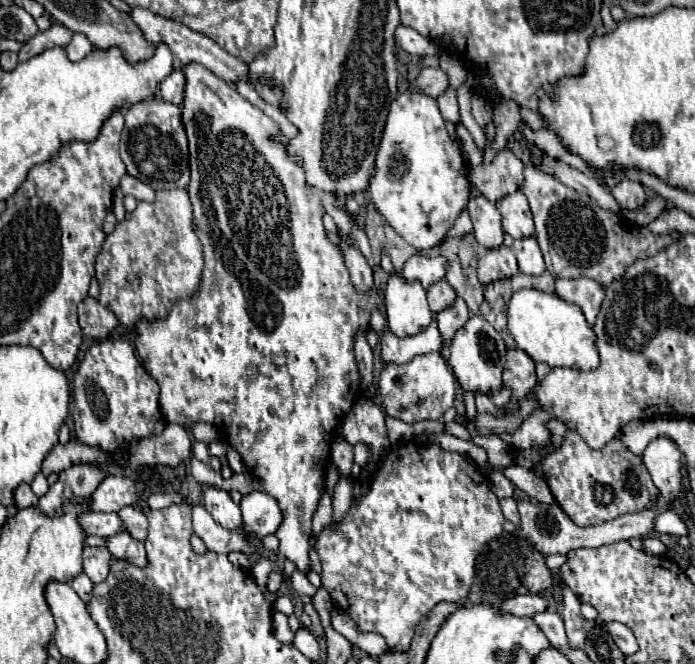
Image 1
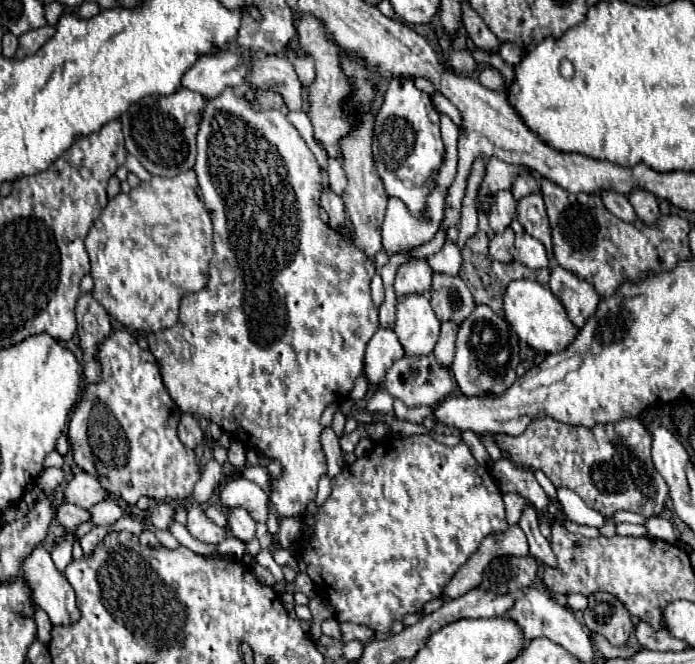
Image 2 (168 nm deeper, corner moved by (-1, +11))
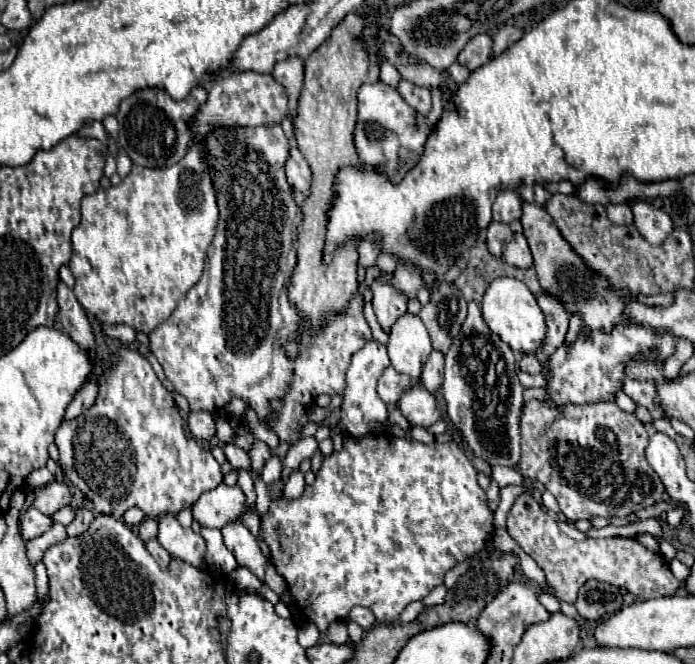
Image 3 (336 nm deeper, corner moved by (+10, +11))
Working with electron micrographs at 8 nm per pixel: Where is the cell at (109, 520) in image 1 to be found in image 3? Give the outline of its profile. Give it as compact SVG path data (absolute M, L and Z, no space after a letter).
M28 508L22 516L22 524L20 524L20 532L24 540L32 540L40 534L44 534L46 530L50 530L54 524L52 516L44 516L38 508Z

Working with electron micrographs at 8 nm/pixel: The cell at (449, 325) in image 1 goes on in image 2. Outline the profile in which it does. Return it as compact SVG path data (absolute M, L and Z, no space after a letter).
M441 324L441 336L439 336L439 344L435 346L435 358L441 366L451 368L453 362L453 354L455 354L455 336L457 336L457 328L455 324Z

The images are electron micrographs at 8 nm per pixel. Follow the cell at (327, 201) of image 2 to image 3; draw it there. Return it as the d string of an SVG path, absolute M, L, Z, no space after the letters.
M294 142L290 146L290 158L286 162L286 176L294 188L308 196L308 188L312 186L312 170L308 168L308 162L304 160L302 152L296 148Z

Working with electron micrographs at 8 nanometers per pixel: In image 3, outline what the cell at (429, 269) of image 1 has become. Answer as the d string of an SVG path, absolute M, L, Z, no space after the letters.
M374 280L370 288L374 294L372 306L374 306L374 312L378 316L378 322L386 332L390 332L392 324L406 312L408 298L404 296L404 292L400 288L396 288L388 280L386 282Z

